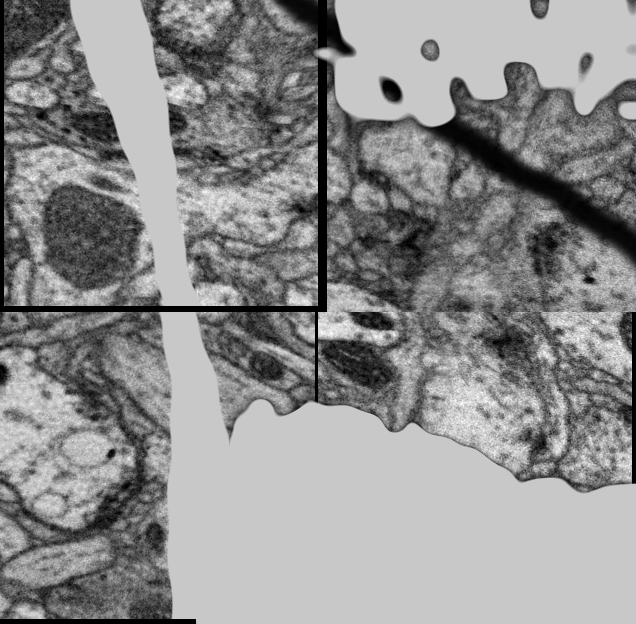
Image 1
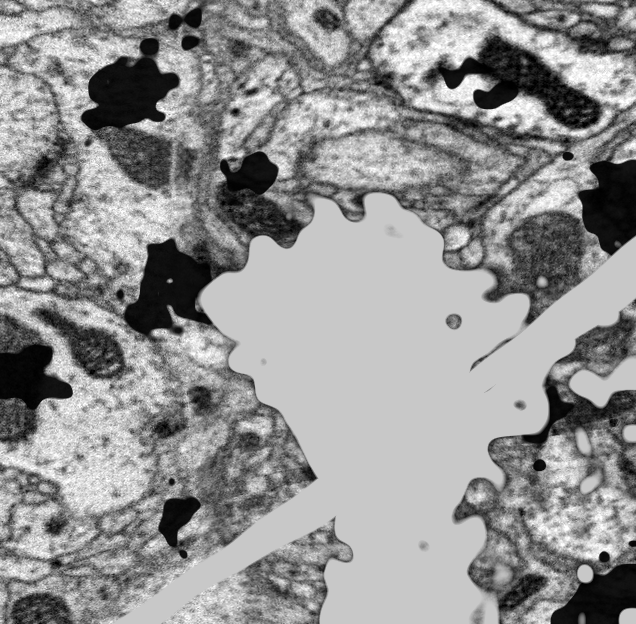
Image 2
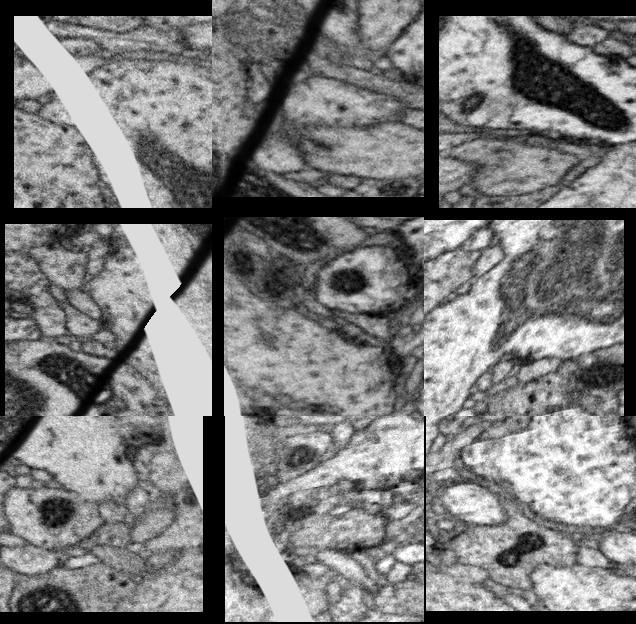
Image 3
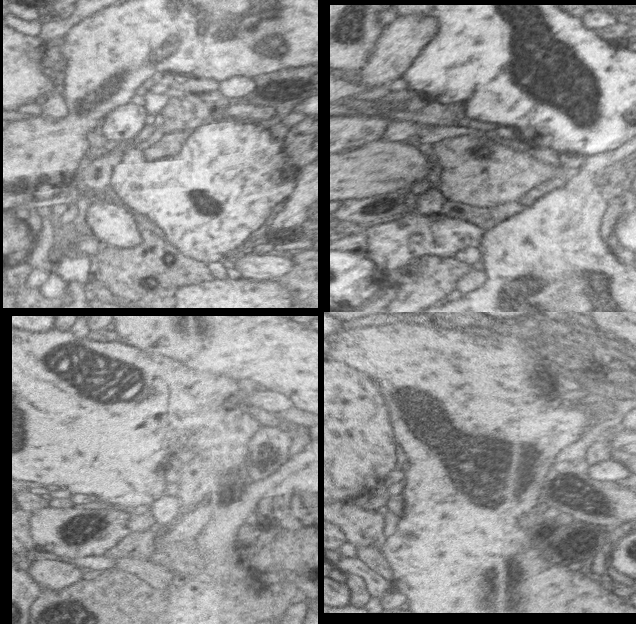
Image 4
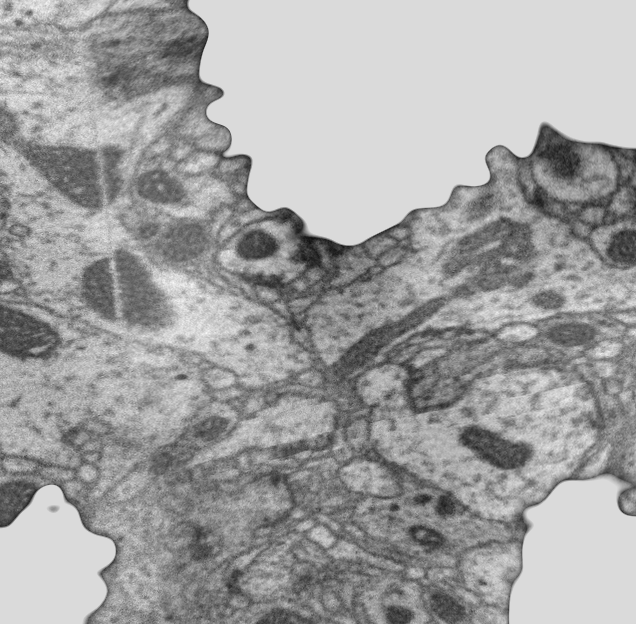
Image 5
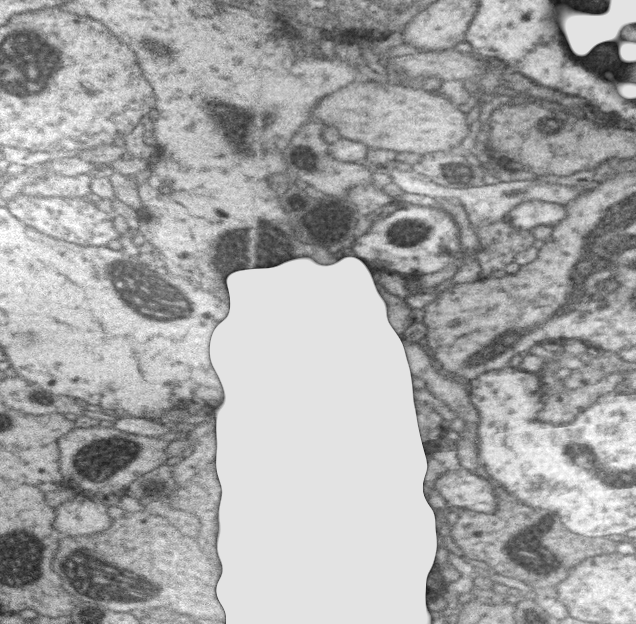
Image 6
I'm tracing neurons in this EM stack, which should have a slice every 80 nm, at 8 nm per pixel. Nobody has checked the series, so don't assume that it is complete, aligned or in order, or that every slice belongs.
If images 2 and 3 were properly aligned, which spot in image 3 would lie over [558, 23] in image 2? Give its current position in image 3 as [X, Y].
[582, 39]

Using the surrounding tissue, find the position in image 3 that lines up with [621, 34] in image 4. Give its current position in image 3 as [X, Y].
[616, 51]

